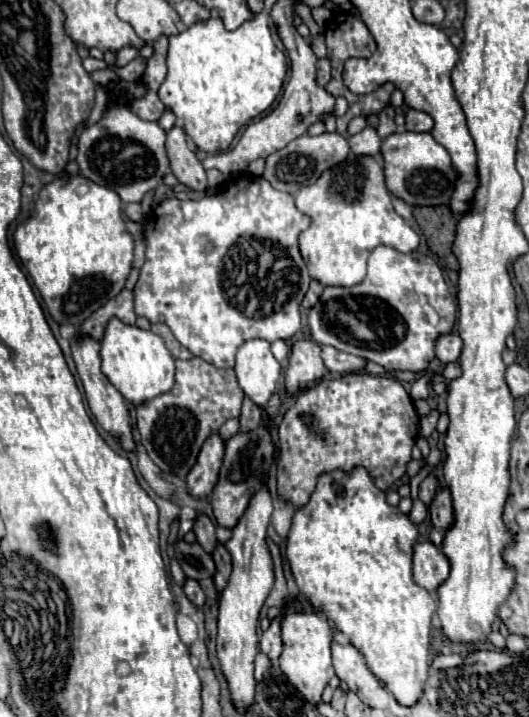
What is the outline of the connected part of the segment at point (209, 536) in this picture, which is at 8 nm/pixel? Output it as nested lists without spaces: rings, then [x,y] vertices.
[[[198,515],[196,523],[194,523],[194,533],[198,537],[198,543],[204,547],[204,551],[212,553],[216,549],[216,531],[212,521],[206,515]]]

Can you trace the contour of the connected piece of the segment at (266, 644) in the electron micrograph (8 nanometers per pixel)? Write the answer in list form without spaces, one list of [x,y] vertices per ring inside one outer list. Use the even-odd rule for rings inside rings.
[[[280,617],[274,619],[268,627],[268,631],[262,633],[260,639],[260,651],[268,655],[270,659],[278,659],[282,653],[282,639],[280,639]]]

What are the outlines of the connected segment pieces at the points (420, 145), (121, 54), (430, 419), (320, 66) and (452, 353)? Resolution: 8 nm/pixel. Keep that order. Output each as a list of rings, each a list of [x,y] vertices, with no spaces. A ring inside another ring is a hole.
[[[394,133],[382,141],[384,177],[388,191],[404,203],[418,205],[448,205],[454,191],[456,173],[450,167],[448,151],[434,141],[430,133]]]
[[[124,47],[116,53],[116,67],[124,67],[128,61],[132,61],[138,55],[138,51],[134,47]]]
[[[432,411],[428,417],[420,417],[420,435],[430,437],[430,433],[436,429],[438,417],[440,417],[440,411]]]
[[[318,59],[316,63],[316,83],[326,85],[330,81],[330,59]]]
[[[456,333],[442,335],[442,337],[438,339],[438,343],[436,343],[436,357],[438,357],[442,363],[458,361],[460,351],[462,351],[462,339],[460,339]]]

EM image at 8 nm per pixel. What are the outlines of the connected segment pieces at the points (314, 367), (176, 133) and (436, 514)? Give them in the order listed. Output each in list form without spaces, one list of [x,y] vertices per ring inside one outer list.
[[[298,341],[292,347],[290,365],[286,371],[286,389],[288,393],[306,389],[326,373],[324,363],[320,363],[320,345],[314,341]]]
[[[174,127],[172,131],[168,131],[166,153],[170,159],[170,169],[182,185],[198,193],[204,193],[208,189],[206,171],[202,163],[196,159],[194,151],[188,147],[186,133],[180,127]]]
[[[444,487],[436,493],[432,505],[430,505],[430,515],[432,515],[432,523],[438,531],[446,531],[452,521],[454,521],[454,509],[452,509],[452,499],[450,499],[450,491]]]

